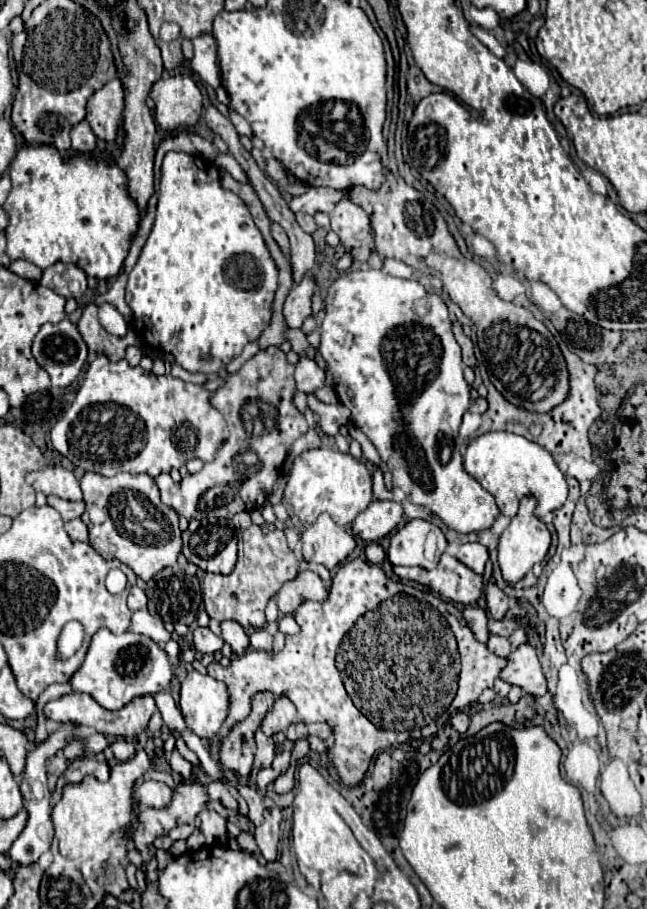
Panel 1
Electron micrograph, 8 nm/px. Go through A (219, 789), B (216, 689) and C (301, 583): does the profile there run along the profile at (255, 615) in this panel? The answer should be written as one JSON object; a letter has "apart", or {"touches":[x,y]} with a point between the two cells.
{"A":"apart","B":"apart","C":{"touches":[289,581]}}

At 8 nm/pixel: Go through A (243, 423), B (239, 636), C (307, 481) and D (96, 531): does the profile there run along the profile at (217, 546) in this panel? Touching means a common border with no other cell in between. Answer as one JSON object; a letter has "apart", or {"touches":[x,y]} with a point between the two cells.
{"A":{"touches":[210,519]},"B":"apart","C":"apart","D":{"touches":[181,542]}}

